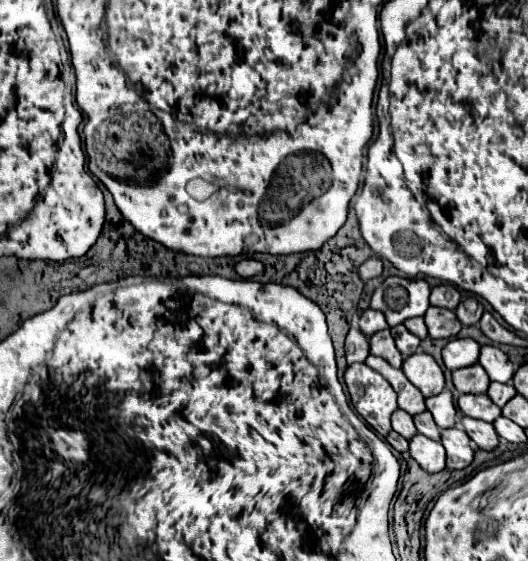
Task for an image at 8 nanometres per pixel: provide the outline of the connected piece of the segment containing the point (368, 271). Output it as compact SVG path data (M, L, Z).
M370 258L366 260L360 268L358 268L358 276L366 282L370 278L378 278L382 274L382 262L378 258Z

